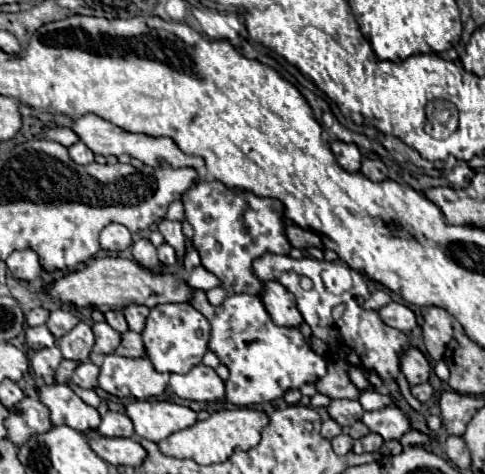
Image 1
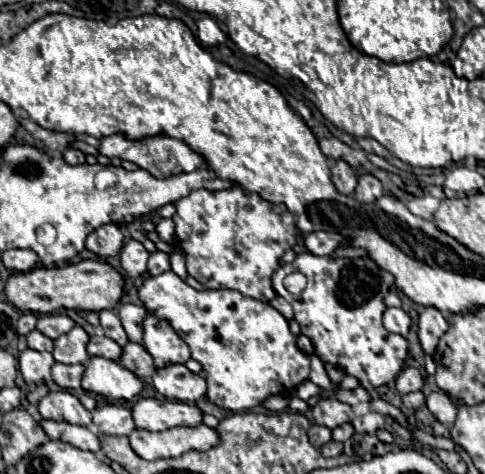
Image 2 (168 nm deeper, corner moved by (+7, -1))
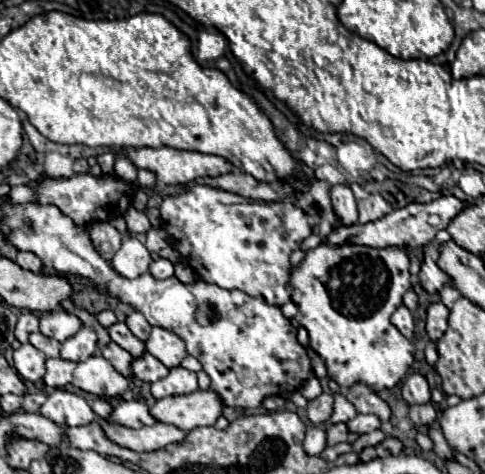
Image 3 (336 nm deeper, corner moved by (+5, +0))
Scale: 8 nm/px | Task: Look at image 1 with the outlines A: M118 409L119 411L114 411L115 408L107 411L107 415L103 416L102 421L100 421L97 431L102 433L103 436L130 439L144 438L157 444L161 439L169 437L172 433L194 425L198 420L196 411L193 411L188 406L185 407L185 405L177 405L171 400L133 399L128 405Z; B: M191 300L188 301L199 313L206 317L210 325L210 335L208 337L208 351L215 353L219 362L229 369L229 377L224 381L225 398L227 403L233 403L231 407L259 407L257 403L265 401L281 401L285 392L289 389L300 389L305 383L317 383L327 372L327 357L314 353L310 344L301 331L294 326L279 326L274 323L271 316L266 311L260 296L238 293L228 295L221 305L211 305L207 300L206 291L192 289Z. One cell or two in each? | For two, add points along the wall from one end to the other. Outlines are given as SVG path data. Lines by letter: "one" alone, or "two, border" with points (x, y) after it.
A: two, border (122, 408), (132, 423), (137, 437)
B: one

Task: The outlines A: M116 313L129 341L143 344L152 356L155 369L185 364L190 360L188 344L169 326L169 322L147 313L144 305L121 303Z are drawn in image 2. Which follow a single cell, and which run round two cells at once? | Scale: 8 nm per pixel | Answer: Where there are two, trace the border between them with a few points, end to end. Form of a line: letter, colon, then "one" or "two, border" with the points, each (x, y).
A: two, border (146, 312), (142, 320), (143, 343)

